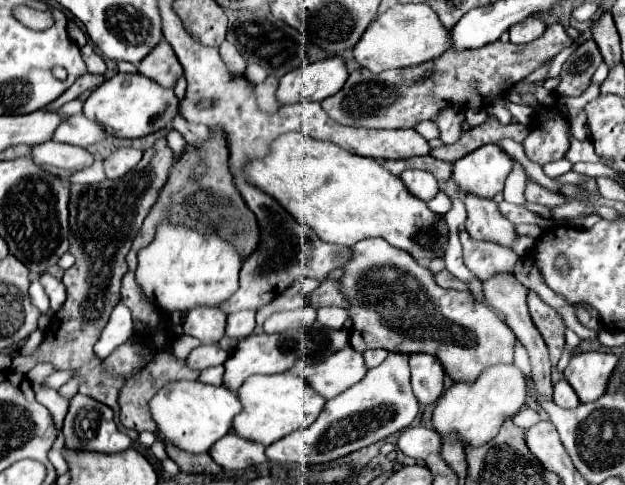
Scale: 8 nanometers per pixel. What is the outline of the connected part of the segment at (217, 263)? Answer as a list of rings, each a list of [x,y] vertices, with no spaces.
[[[163,221],[155,239],[137,253],[139,267],[135,271],[141,295],[151,305],[171,311],[191,311],[197,307],[217,307],[229,299],[239,287],[241,257],[217,235],[199,235],[193,229]]]

